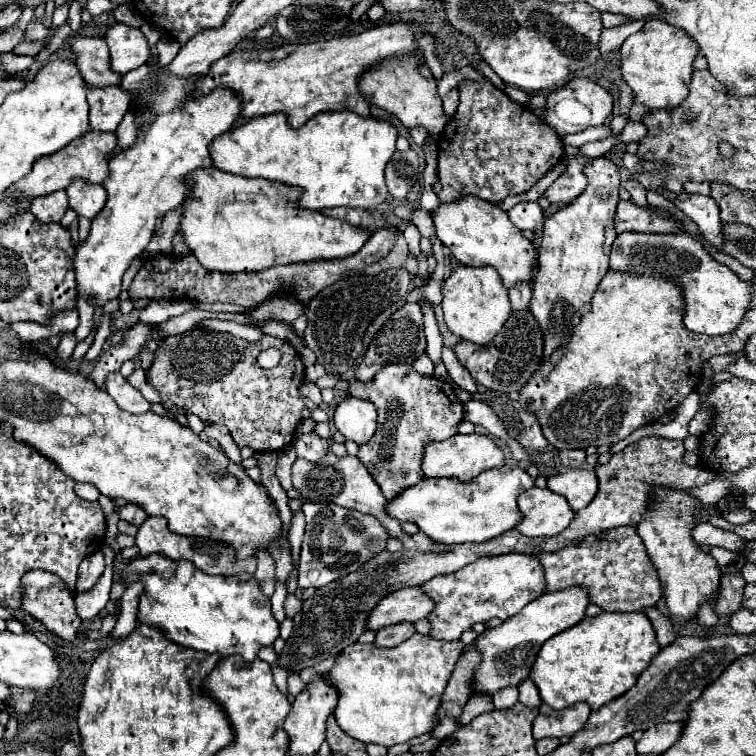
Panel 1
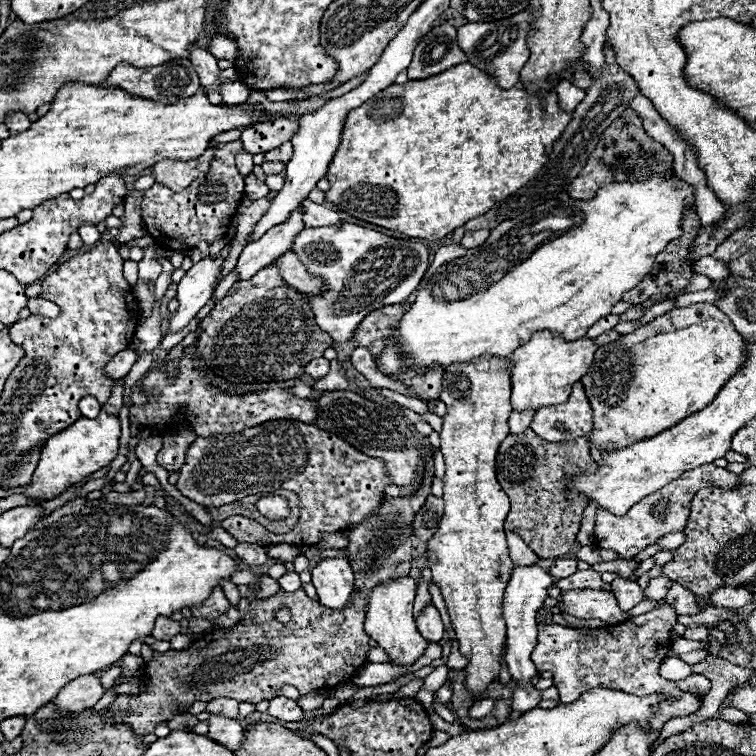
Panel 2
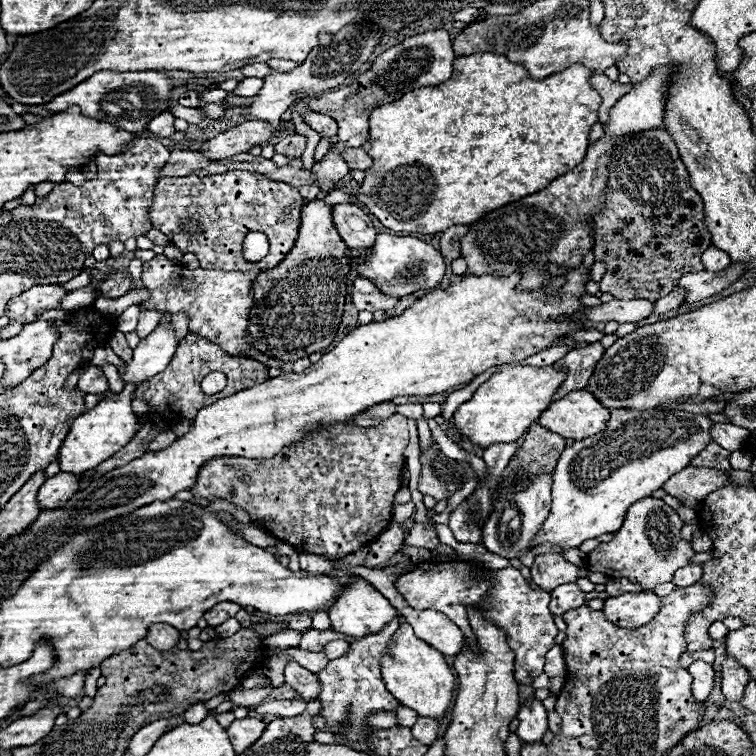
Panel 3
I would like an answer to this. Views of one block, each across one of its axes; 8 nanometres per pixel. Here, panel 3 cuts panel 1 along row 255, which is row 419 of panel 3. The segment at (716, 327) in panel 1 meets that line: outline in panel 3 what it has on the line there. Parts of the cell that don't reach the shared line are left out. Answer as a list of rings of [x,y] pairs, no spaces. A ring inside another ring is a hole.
[[[612,410],[612,418],[604,432],[564,448],[554,468],[550,514],[544,520],[540,532],[530,542],[530,548],[550,542],[554,546],[560,546],[562,550],[570,550],[578,548],[584,540],[598,538],[608,532],[618,532],[626,516],[626,510],[634,502],[662,488],[672,474],[688,466],[688,462],[696,454],[700,454],[700,450],[706,448],[708,442],[712,442],[712,424],[714,422],[708,420],[708,416],[704,414],[688,414],[682,410]]]

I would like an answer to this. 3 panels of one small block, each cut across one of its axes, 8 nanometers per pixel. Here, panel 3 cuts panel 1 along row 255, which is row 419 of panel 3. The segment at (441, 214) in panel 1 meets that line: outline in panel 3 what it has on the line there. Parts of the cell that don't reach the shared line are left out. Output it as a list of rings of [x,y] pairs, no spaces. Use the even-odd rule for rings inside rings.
[[[514,366],[502,368],[496,372],[486,384],[482,384],[474,396],[460,404],[454,412],[454,428],[462,438],[468,438],[474,446],[488,448],[498,442],[514,442],[524,436],[530,424],[552,404],[552,394],[564,382],[566,372],[554,370],[552,366],[536,368],[536,366]]]

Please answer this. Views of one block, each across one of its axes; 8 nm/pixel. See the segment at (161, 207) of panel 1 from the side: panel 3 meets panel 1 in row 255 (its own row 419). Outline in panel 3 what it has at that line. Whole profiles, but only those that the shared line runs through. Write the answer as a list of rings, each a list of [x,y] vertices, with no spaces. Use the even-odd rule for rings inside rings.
[[[126,384],[124,390],[116,394],[116,398],[100,400],[92,410],[80,414],[72,422],[70,432],[62,442],[60,454],[58,454],[60,470],[72,472],[72,474],[84,474],[88,470],[94,470],[100,462],[108,460],[112,454],[116,454],[122,446],[126,446],[134,438],[138,430],[138,416],[132,412],[132,406],[130,406],[134,390],[136,388],[132,388],[132,384]]]

